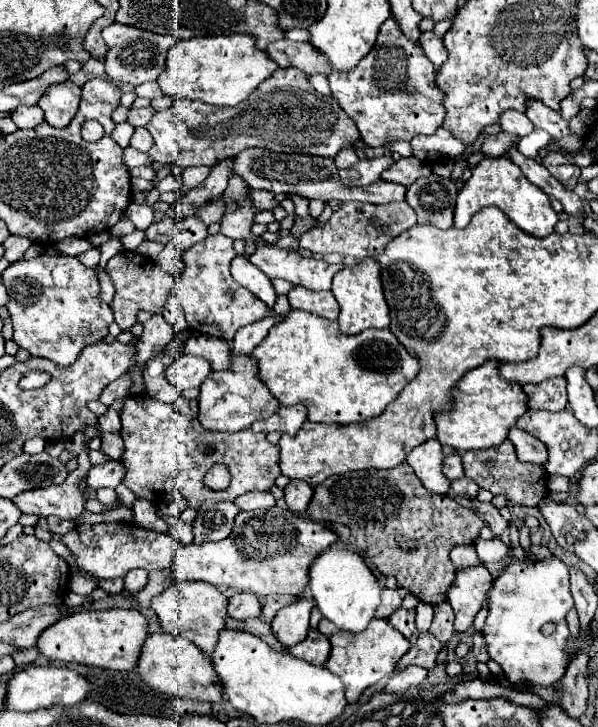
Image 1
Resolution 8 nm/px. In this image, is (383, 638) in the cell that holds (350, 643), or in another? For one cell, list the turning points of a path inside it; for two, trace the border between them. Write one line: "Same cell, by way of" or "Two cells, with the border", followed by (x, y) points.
Same cell, by way of (372, 651)

